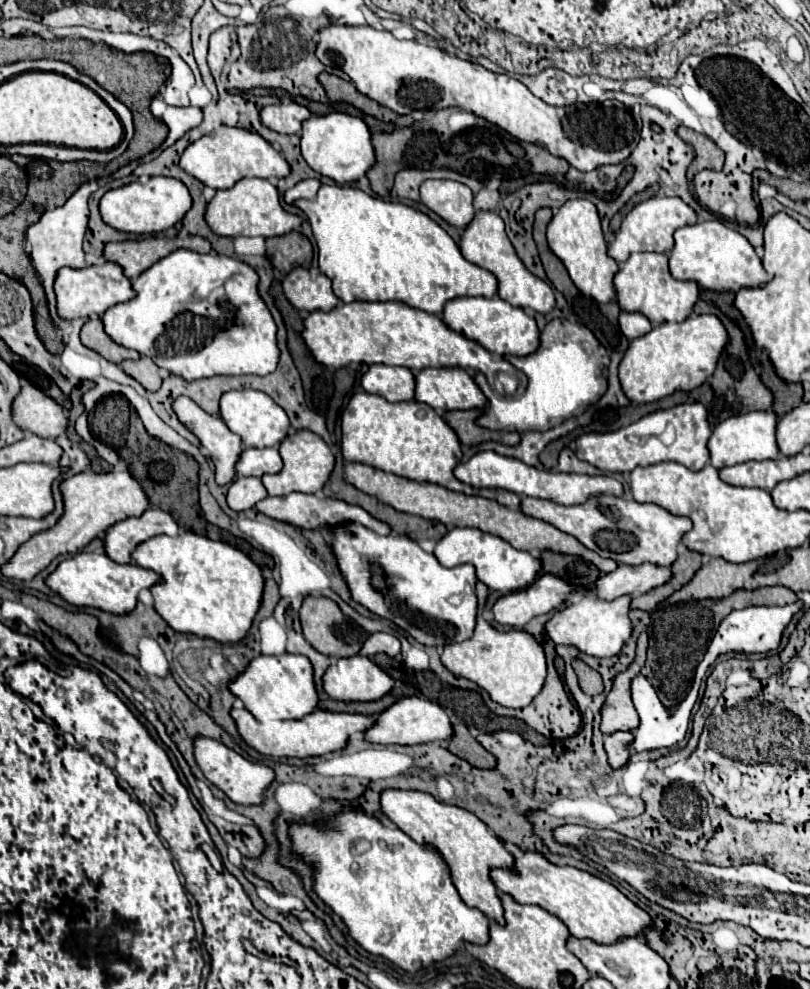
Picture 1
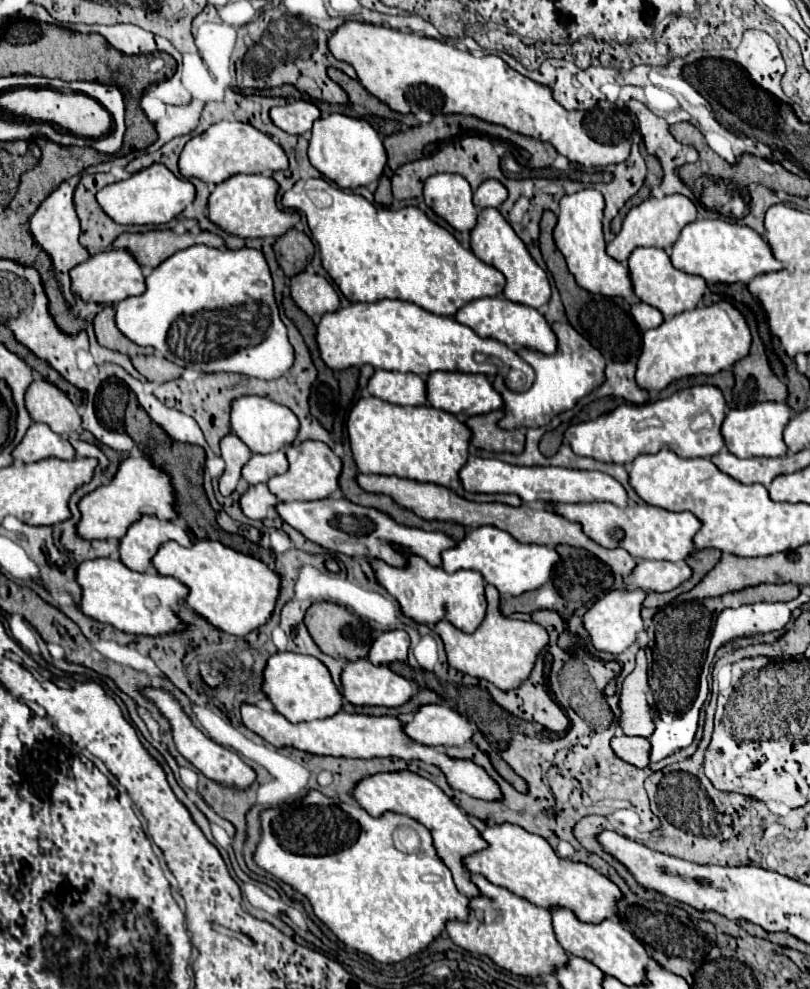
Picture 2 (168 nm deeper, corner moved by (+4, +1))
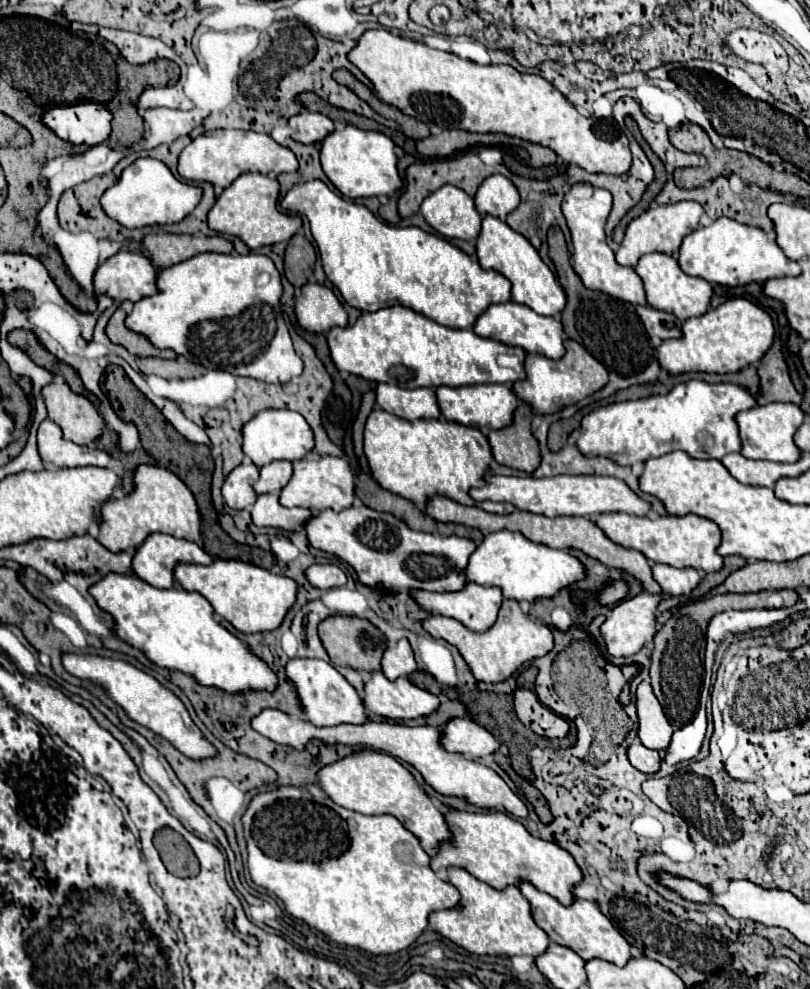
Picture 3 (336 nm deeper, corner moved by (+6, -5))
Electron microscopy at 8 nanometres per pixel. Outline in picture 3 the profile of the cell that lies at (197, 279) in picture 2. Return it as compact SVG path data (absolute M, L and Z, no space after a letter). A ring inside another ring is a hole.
M235 251L228 253L228 255L222 255L222 253L200 253L200 255L192 257L192 259L186 259L184 263L178 263L178 265L172 265L172 267L166 267L164 271L160 271L160 275L158 275L158 293L152 295L152 297L144 297L138 303L134 303L134 311L128 315L126 323L128 323L128 327L132 327L132 331L148 337L152 345L156 345L160 349L172 349L180 357L196 361L196 363L200 363L200 365L204 365L208 369L222 369L222 371L228 371L232 375L252 377L252 379L260 379L260 381L266 381L266 383L288 383L290 379L294 379L294 377L298 377L302 373L304 363L294 353L292 339L290 339L288 327L286 327L284 317L282 317L282 309L280 309L280 295L282 295L280 273L278 273L278 269L276 269L276 265L274 265L274 261L270 257L258 255L258 253L240 255Z

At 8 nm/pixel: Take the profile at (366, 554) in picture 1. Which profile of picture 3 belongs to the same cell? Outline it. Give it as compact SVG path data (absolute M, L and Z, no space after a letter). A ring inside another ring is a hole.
M468 583L464 591L456 593L416 591L414 597L424 609L452 617L472 631L488 631L496 623L504 601L498 587L484 587L476 583Z

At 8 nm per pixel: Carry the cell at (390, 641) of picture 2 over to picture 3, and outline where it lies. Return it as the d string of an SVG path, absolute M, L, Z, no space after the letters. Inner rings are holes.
M400 639L396 647L388 647L384 651L382 673L390 681L396 681L402 675L410 675L412 671L416 671L416 661L414 661L414 651L408 639Z

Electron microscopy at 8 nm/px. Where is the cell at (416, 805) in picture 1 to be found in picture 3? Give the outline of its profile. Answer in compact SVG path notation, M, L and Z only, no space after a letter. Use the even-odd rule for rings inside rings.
M370 749L354 751L344 759L324 765L316 773L316 785L340 807L364 813L364 815L394 815L412 835L418 837L422 849L428 855L436 853L438 843L448 839L448 825L442 813L426 797L424 789L414 781L410 771L394 757Z

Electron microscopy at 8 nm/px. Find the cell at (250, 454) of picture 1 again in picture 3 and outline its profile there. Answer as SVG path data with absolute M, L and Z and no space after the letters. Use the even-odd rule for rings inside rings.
M272 461L260 469L260 479L256 481L256 493L278 493L292 477L290 461Z

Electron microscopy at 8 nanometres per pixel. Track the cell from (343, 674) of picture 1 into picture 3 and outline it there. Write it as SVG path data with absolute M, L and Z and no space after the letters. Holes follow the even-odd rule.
M376 671L366 681L364 705L370 713L386 719L416 719L434 713L442 699L426 689L410 683L408 677L388 681L384 673Z

